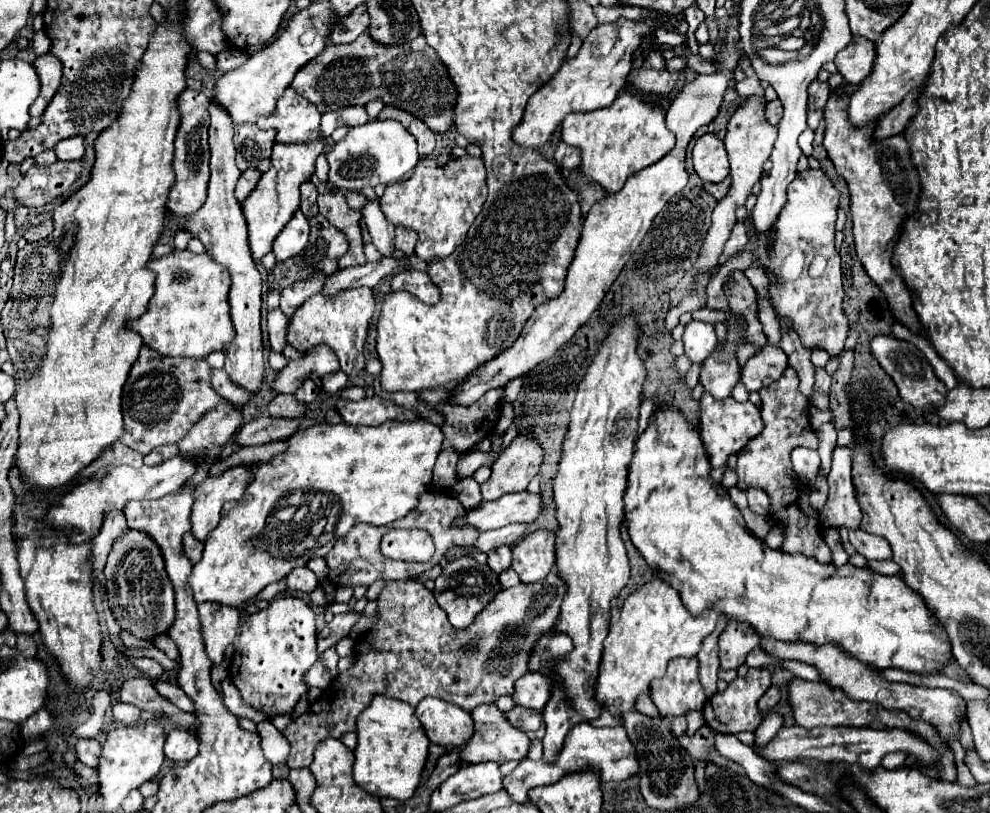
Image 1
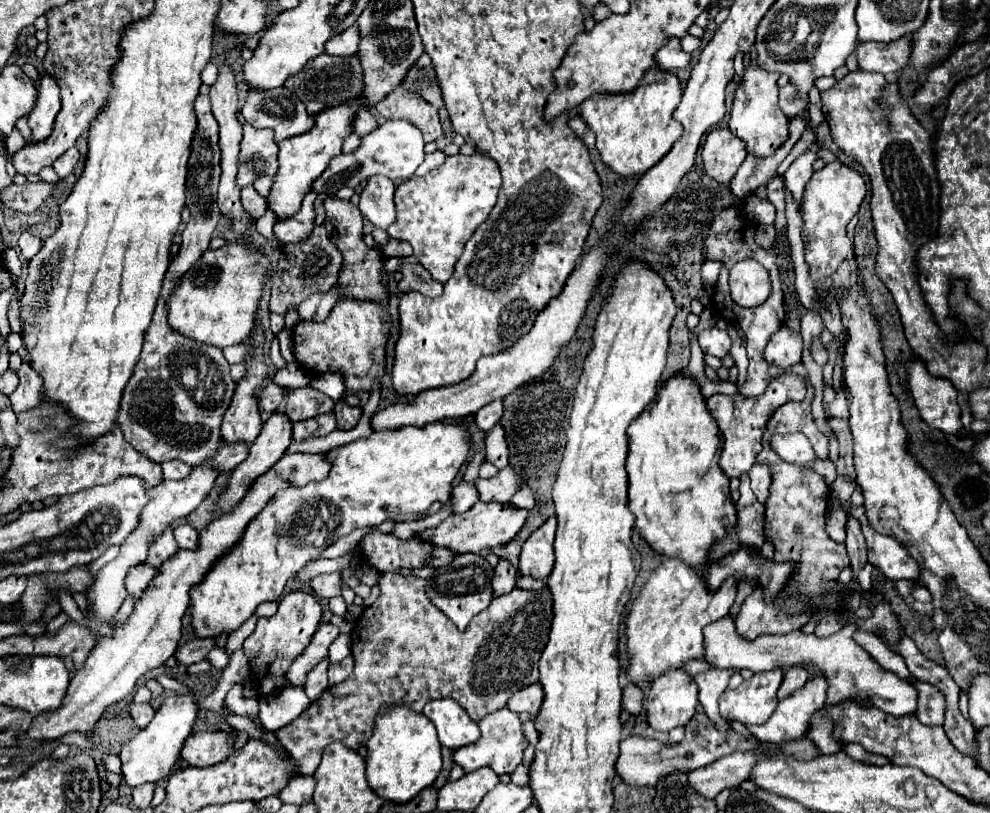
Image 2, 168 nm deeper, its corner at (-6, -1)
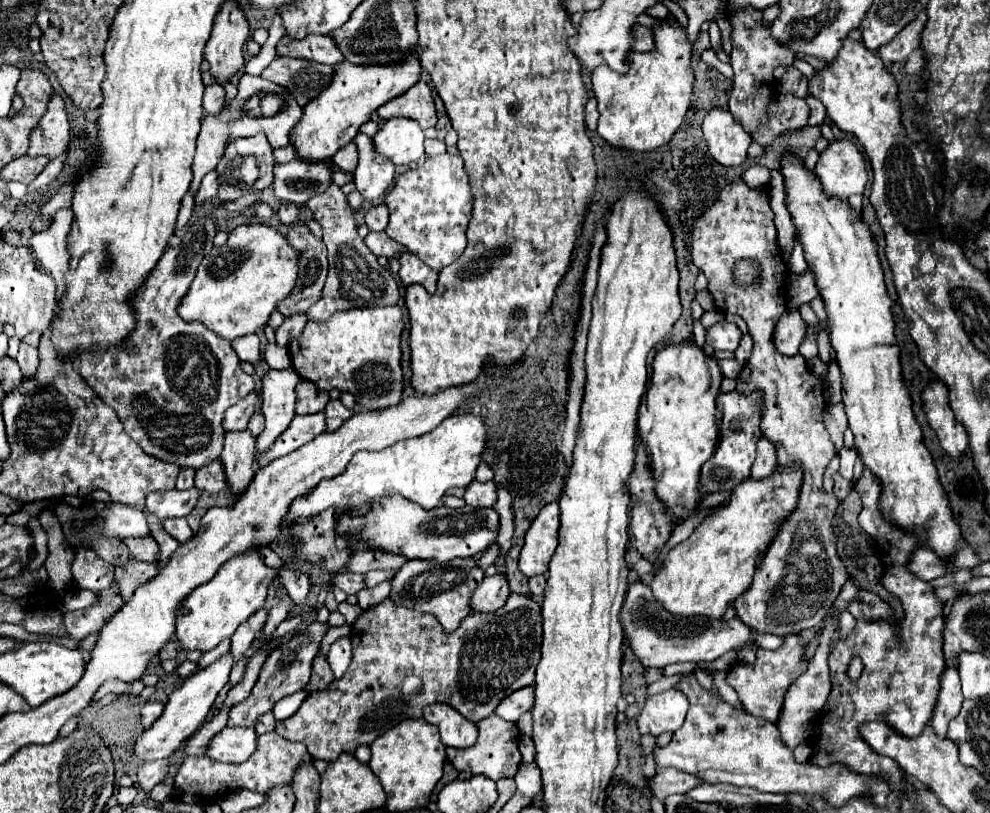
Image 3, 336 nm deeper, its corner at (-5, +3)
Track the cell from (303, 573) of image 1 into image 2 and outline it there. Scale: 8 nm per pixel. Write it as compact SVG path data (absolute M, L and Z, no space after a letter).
M322 574L312 578L310 582L312 592L318 598L332 598L332 596L340 596L340 574Z

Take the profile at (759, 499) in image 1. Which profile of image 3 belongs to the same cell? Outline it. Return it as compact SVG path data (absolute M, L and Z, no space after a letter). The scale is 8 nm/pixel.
M759 438L757 442L757 460L751 468L751 476L763 478L769 476L777 468L777 450L767 438Z

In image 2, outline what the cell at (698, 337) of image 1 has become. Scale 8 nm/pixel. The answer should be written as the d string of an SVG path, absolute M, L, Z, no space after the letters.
M708 328L708 330L702 330L698 334L698 344L700 344L704 354L712 354L716 358L724 358L728 354L728 348L730 348L730 338L728 338L726 330Z

